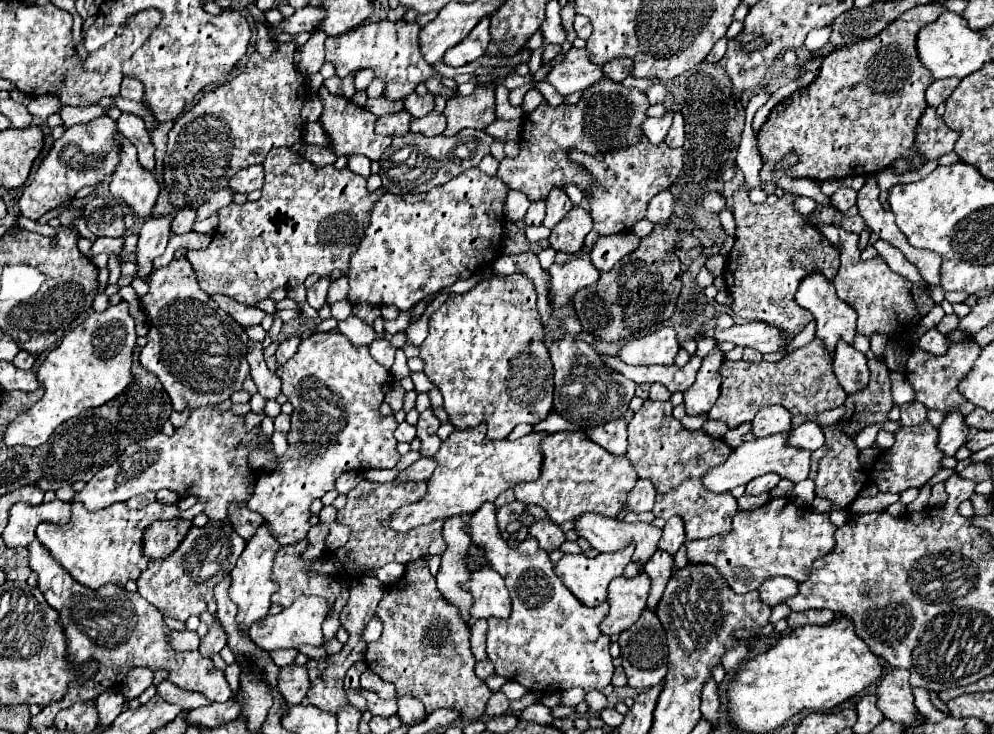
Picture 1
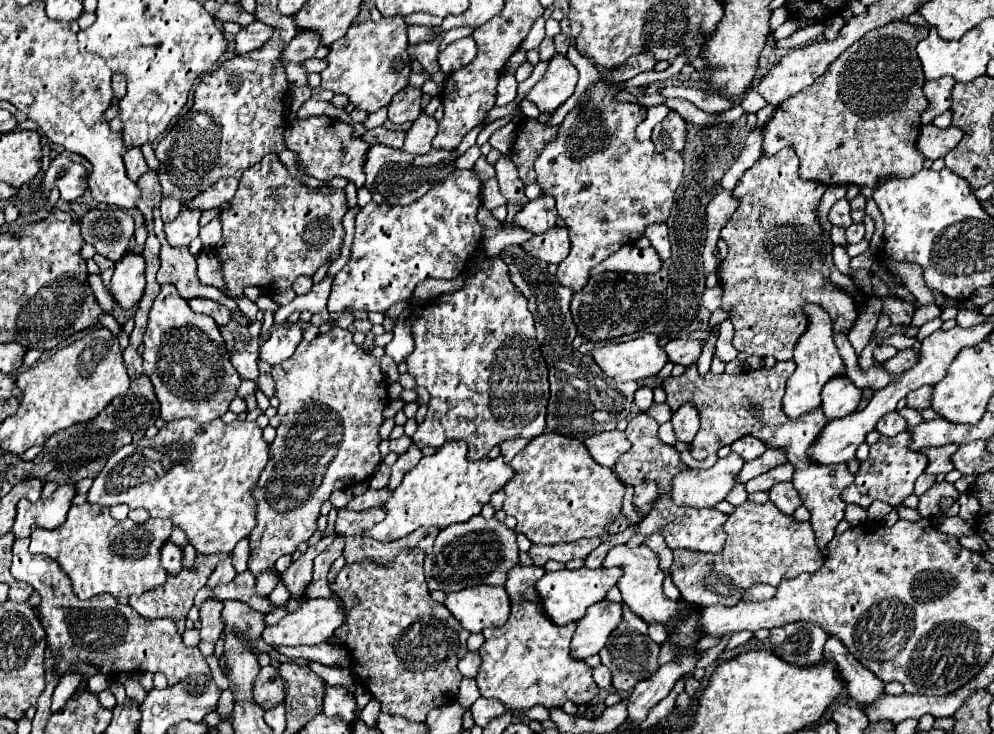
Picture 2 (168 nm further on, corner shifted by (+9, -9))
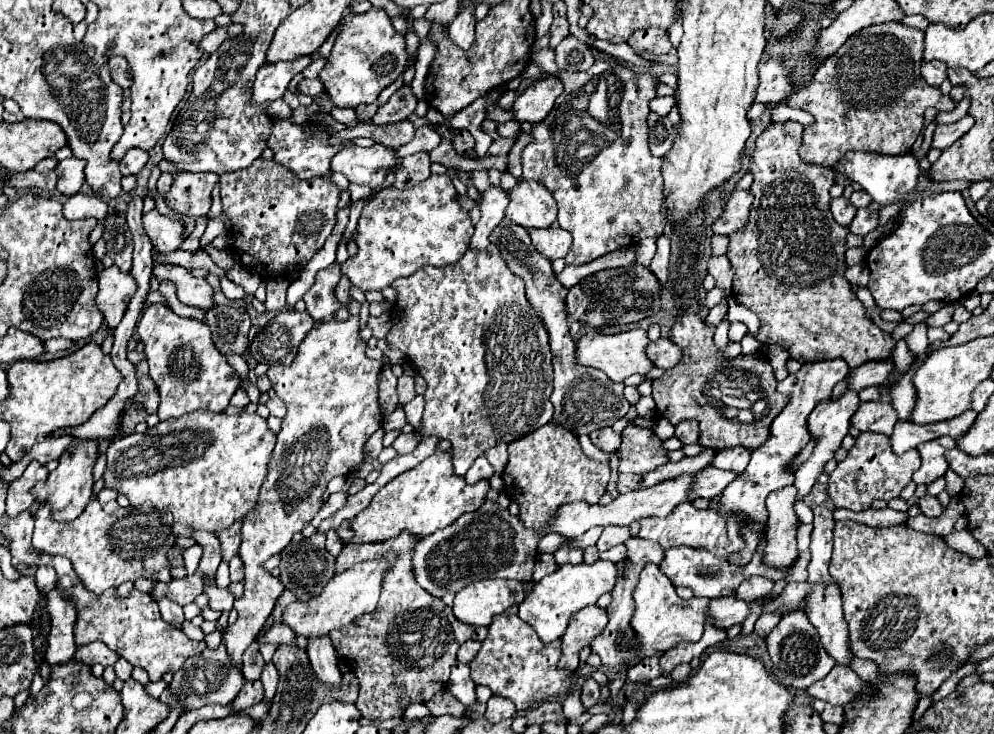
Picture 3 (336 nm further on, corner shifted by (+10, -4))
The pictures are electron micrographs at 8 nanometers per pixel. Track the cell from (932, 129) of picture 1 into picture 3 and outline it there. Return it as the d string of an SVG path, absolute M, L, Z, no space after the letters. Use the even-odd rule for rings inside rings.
M964 116L962 120L958 120L954 124L938 124L936 132L934 132L934 138L932 138L932 148L946 150L958 138L962 138L972 126L974 126L974 118L972 116Z

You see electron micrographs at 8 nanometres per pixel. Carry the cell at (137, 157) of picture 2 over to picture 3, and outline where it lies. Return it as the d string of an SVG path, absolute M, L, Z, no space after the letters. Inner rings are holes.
M130 148L130 150L124 154L124 158L120 160L120 172L122 172L124 176L128 176L128 174L138 174L138 172L146 166L146 162L148 162L148 152L144 152L144 150L140 150L140 148Z

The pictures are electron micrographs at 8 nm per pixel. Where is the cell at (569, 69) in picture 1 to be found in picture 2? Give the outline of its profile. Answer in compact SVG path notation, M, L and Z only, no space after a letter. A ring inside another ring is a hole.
M555 55L545 75L535 83L535 87L525 95L525 99L535 103L541 113L551 113L573 95L575 85L577 69L569 63L567 57Z

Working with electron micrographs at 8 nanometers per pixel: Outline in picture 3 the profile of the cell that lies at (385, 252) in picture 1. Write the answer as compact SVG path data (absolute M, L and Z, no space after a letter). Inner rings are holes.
M432 174L426 182L410 190L384 188L370 202L366 202L360 214L358 236L356 236L358 254L342 264L342 274L348 276L350 284L360 288L362 292L370 292L370 290L382 292L394 280L412 276L414 272L422 270L422 266L448 266L458 262L468 250L472 234L474 234L474 226L470 222L470 214L462 210L458 202L458 192L448 174Z

